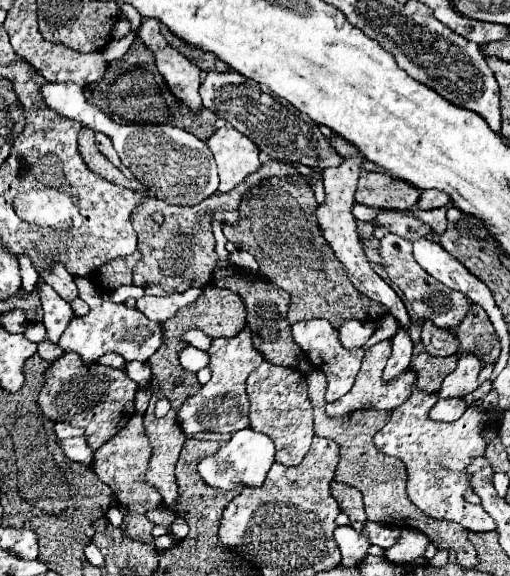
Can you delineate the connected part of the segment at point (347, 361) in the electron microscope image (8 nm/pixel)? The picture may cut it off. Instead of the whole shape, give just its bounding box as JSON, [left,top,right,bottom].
[292,318,364,402]

